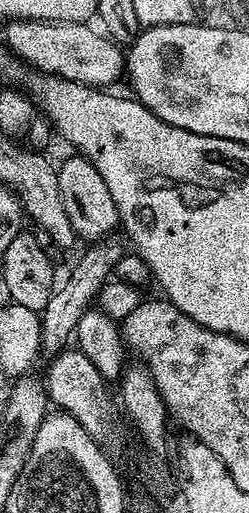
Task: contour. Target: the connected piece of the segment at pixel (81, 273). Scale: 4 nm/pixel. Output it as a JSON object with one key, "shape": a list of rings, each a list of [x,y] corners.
{"shape":[[[106,238],[90,243],[89,248],[77,260],[77,265],[69,272],[69,277],[65,281],[60,281],[59,286],[54,287],[51,298],[47,302],[45,309],[39,313],[41,322],[41,346],[40,351],[53,352],[57,354],[70,343],[71,337],[76,333],[79,326],[79,318],[94,301],[96,301],[99,290],[104,286],[106,280],[110,279],[115,265],[120,262],[121,257],[126,255],[127,244],[124,239]]]}

